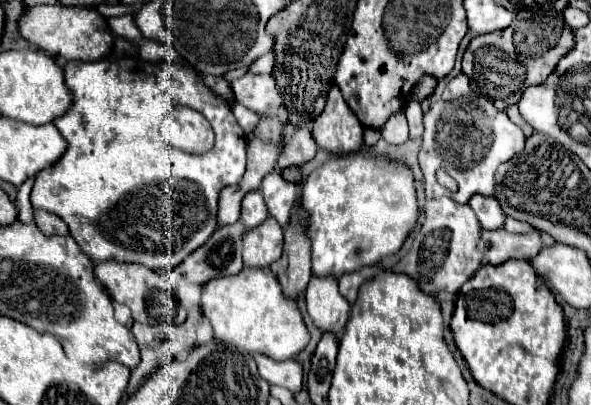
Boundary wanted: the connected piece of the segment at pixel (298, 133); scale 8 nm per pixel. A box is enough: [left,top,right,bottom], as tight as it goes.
[277,129,317,171]

